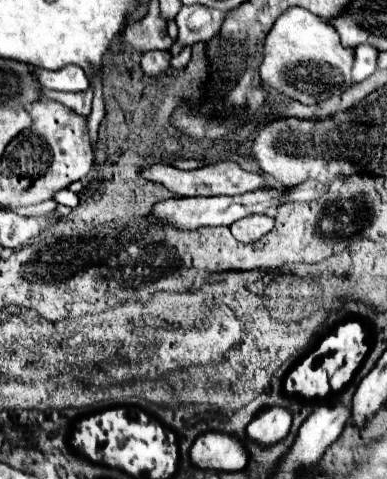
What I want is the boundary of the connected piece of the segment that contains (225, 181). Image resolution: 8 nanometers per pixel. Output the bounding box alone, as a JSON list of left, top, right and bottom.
[140,161,264,197]

